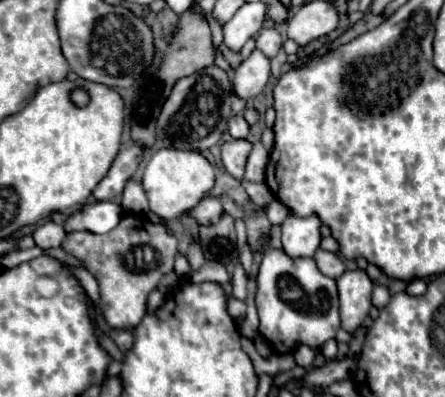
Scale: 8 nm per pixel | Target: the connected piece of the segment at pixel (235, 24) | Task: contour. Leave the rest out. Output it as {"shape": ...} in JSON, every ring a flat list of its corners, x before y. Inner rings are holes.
{"shape":[[246,3,242,5,236,15,224,25,224,45,234,51,240,53,240,49,244,47,244,43,250,37,256,37,258,31,262,29,264,23,264,5,260,3]]}

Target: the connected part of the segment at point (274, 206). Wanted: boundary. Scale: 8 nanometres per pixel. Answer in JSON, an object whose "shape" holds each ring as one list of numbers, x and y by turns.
{"shape":[[275,199,268,207,266,207,266,213,268,213,270,223,272,223,272,225,278,225,278,223,282,223,282,221,286,219,290,210,278,199]]}

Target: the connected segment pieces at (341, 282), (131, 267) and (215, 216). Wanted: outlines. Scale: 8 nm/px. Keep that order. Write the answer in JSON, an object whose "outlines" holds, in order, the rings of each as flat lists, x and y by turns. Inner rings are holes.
{"outlines":[[[346,271,338,281,340,321,346,331,356,331,368,315,372,303,372,281,366,271]],[[124,215,120,225,106,235,94,235,88,231,68,233,62,241,62,249,76,257,98,281,100,311,106,323,118,331,124,331,134,329,140,323,146,311,148,293,156,289,162,275,172,271,178,241,166,231,164,225,154,225,144,217]],[[204,197,196,207,192,207,188,211,190,217,194,217,198,221,198,225,214,225,216,221,220,221,224,209,222,209,222,203,220,199,216,197]]]}

